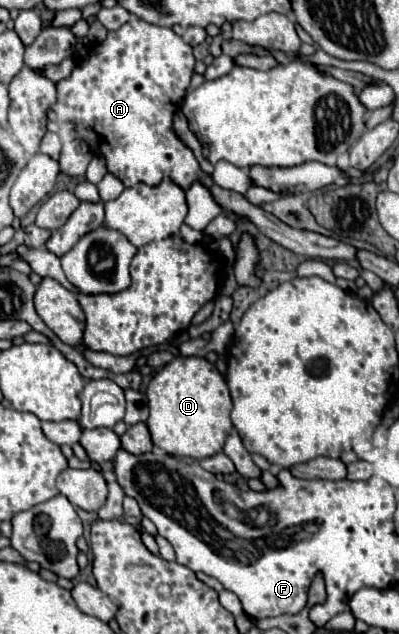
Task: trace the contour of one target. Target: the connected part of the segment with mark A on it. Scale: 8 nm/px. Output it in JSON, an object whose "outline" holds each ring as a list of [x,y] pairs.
{"outline":[[[133,16],[119,30],[107,32],[103,42],[91,44],[87,60],[81,64],[77,62],[69,78],[55,82],[57,102],[51,110],[59,120],[79,126],[79,136],[89,146],[99,144],[99,152],[107,162],[107,172],[119,178],[127,188],[139,182],[157,186],[163,178],[169,178],[179,188],[189,190],[197,180],[211,192],[213,200],[223,210],[247,218],[265,236],[287,250],[309,258],[355,260],[353,246],[317,232],[291,228],[273,214],[251,204],[243,194],[217,186],[213,178],[201,170],[195,154],[173,130],[173,114],[179,108],[179,98],[187,94],[193,66],[193,50],[181,36],[171,28],[155,26]]]}

